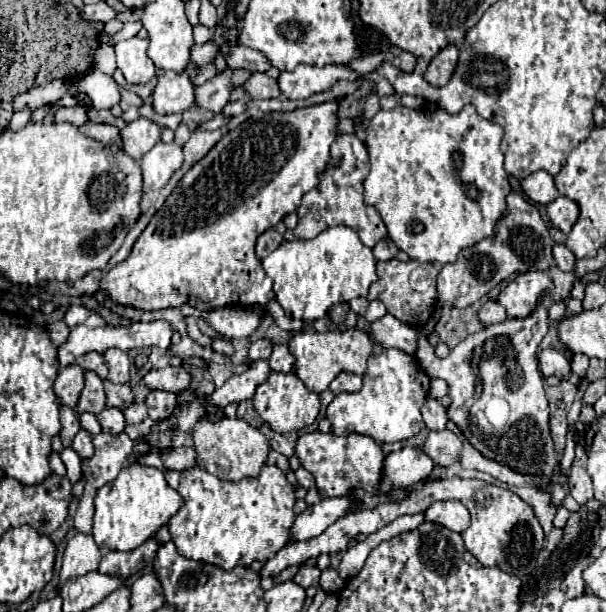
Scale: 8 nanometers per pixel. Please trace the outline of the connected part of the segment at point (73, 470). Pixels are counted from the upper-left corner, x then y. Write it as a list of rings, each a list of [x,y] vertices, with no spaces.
[[[65,449],[61,453],[61,461],[67,467],[67,477],[71,483],[77,483],[81,479],[81,457],[73,449]]]

